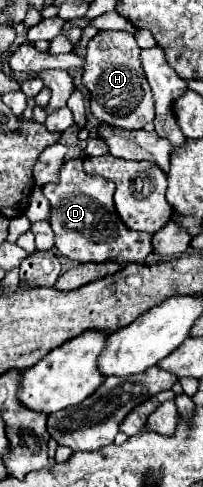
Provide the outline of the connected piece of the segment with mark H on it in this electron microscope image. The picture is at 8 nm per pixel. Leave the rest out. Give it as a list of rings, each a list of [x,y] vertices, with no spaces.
[[[98,30],[86,46],[86,66],[82,82],[90,90],[92,114],[118,128],[144,128],[146,122],[154,120],[154,98],[150,84],[140,66],[140,46],[134,36],[122,30]]]

